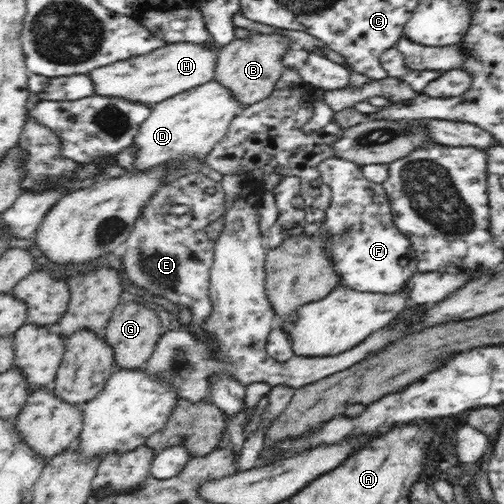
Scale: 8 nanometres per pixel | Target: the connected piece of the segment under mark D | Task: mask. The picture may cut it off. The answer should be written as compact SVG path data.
M214 79L156 103L151 106L148 118L140 125L133 138L133 146L137 151L131 169L146 172L156 166L163 166L163 180L166 184L192 173L202 173L214 180L220 180L222 176L206 164L205 158L222 140L241 109L242 106L234 95Z

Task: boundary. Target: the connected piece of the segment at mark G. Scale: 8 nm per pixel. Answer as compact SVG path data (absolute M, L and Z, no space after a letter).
M126 302L119 304L113 312L105 328L103 337L113 348L115 366L119 369L141 369L147 358L153 353L156 341L164 334L160 317L154 312L154 307L149 302Z

